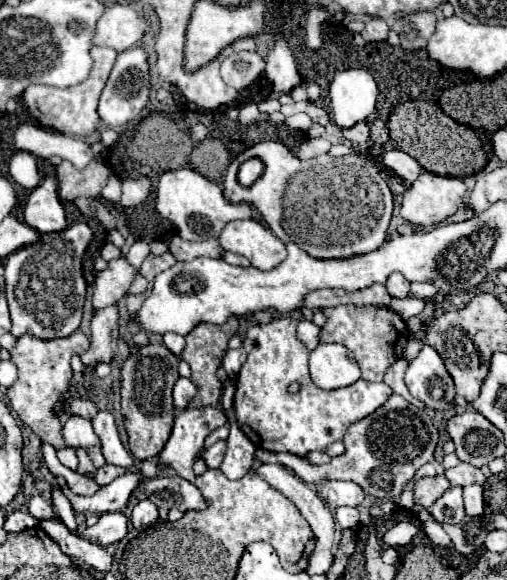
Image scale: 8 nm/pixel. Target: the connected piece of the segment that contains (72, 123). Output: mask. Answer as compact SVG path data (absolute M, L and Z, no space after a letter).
M93 46L91 56L93 56L91 74L81 84L69 86L69 88L53 88L53 86L45 86L45 84L31 84L23 92L23 102L27 104L31 116L41 126L49 126L53 130L59 130L59 132L71 134L71 136L89 136L89 134L95 132L97 122L99 122L97 102L99 102L101 90L103 90L103 86L105 86L105 82L109 78L109 72L111 72L111 68L115 64L117 52L111 50L111 48Z

